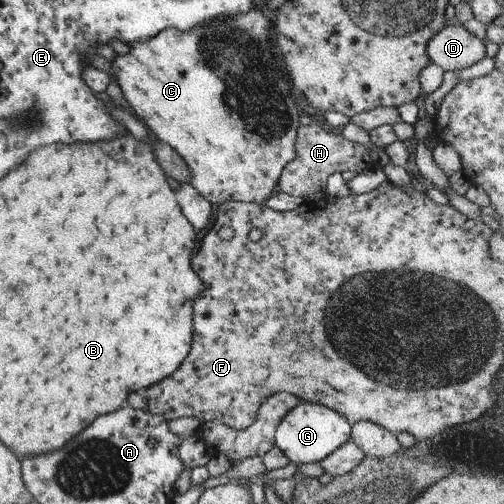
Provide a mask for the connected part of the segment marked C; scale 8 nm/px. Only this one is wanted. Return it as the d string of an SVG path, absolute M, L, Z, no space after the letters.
M254 4L245 12L245 14L229 14L221 18L213 18L213 22L201 22L201 26L195 26L191 30L181 30L165 28L157 32L153 38L145 42L133 42L127 44L128 52L123 55L116 54L113 60L109 61L110 70L114 82L119 86L123 98L129 104L131 110L136 114L138 120L145 126L147 132L153 132L152 138L161 140L169 144L187 164L189 176L191 176L190 185L201 195L209 204L220 205L227 201L241 201L243 203L257 203L265 198L269 198L276 191L276 184L285 164L294 156L294 142L296 137L296 128L298 127L299 116L295 110L293 96L291 95L291 82L288 80L286 67L275 49L275 44L269 38L272 30L272 22L269 22L261 9Z

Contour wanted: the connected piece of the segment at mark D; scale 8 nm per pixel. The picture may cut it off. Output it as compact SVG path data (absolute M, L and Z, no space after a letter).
M446 26L425 46L429 62L441 70L463 70L485 56L483 43L461 26Z

